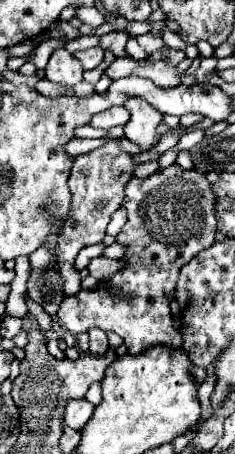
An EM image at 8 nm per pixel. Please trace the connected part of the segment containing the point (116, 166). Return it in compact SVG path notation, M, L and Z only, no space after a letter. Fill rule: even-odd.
M107 140L103 146L81 154L75 158L75 164L71 168L69 176L69 190L71 190L71 212L69 220L65 222L61 234L59 234L59 244L57 244L57 268L65 280L63 292L67 296L73 296L81 290L81 280L79 272L75 272L75 256L81 248L91 246L91 244L101 244L105 236L105 228L111 220L111 214L121 208L123 202L123 186L125 182L133 176L135 170L135 160L133 154L125 152L121 148L121 140Z

